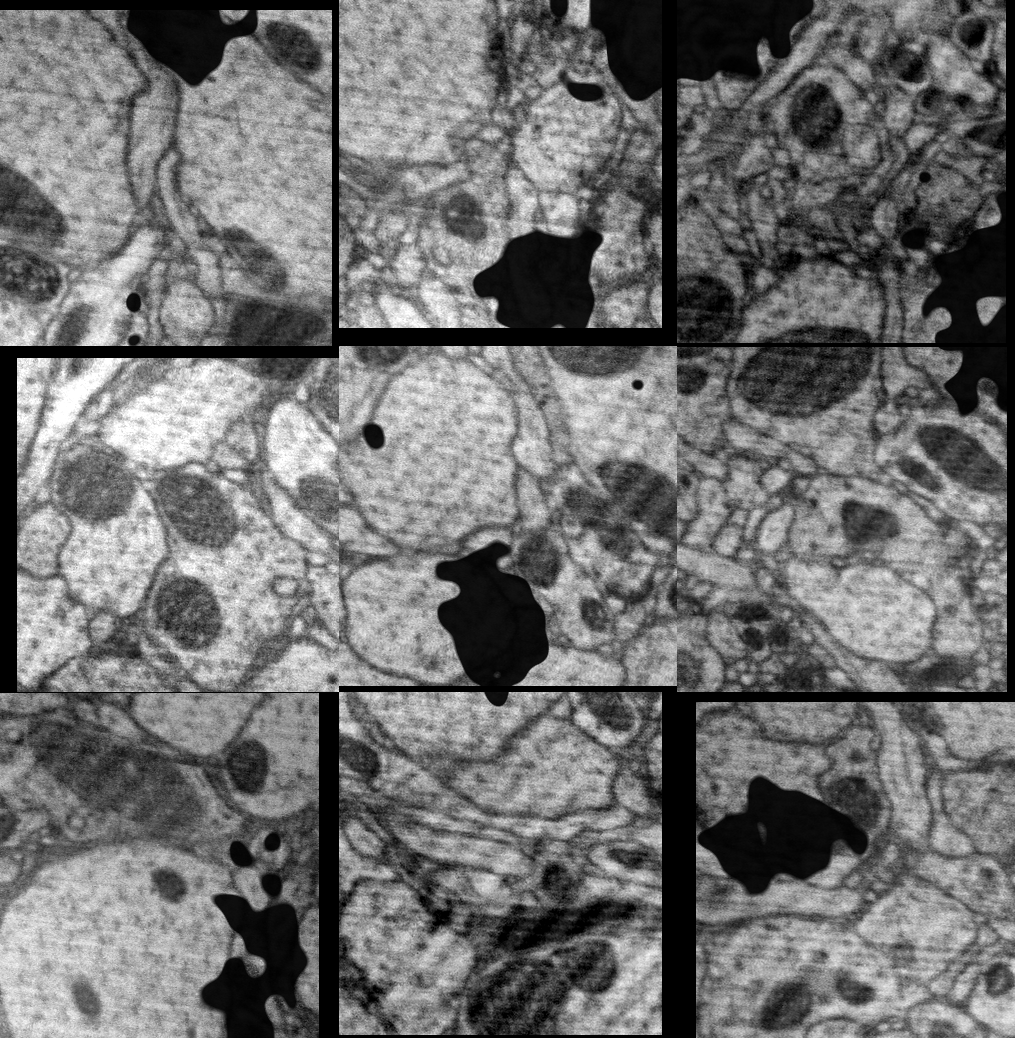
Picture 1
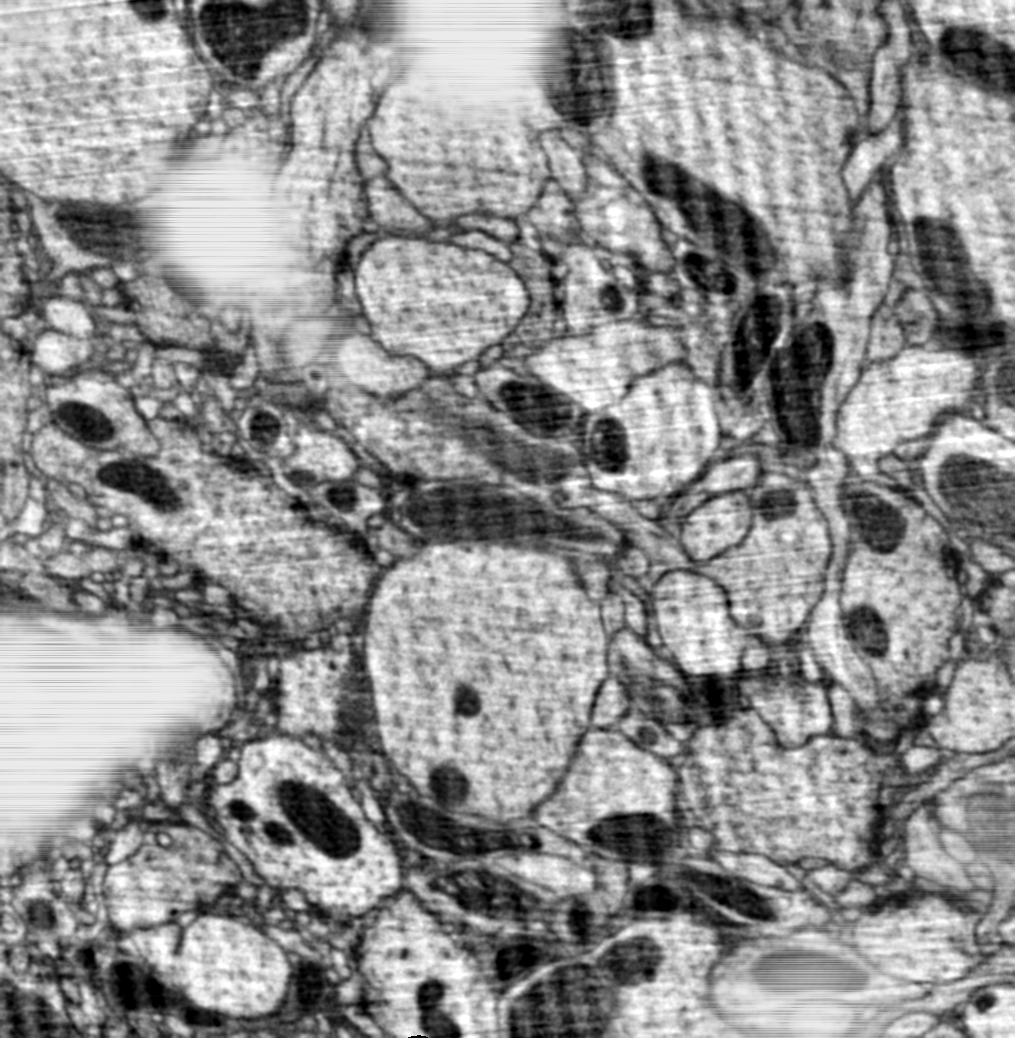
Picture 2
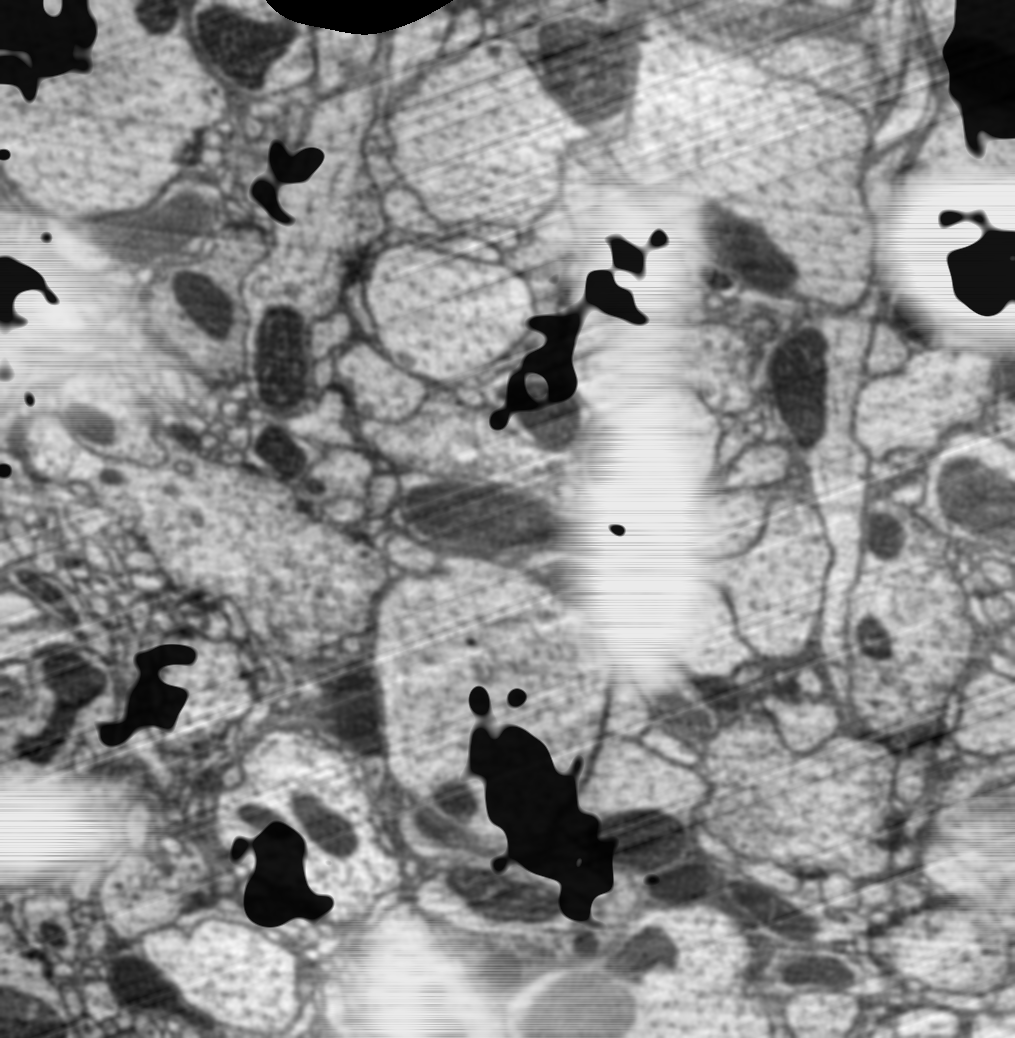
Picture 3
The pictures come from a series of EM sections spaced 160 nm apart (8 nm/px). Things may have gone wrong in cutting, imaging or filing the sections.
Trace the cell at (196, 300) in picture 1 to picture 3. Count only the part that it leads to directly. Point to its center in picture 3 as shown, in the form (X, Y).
(888, 354)

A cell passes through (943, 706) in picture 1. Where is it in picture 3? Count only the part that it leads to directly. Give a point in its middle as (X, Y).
(999, 716)

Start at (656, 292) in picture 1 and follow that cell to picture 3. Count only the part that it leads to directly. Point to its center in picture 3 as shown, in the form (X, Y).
(378, 391)

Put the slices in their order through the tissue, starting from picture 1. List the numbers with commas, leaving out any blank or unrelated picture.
1, 2, 3

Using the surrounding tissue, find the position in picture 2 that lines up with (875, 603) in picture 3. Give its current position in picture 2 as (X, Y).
(875, 603)

